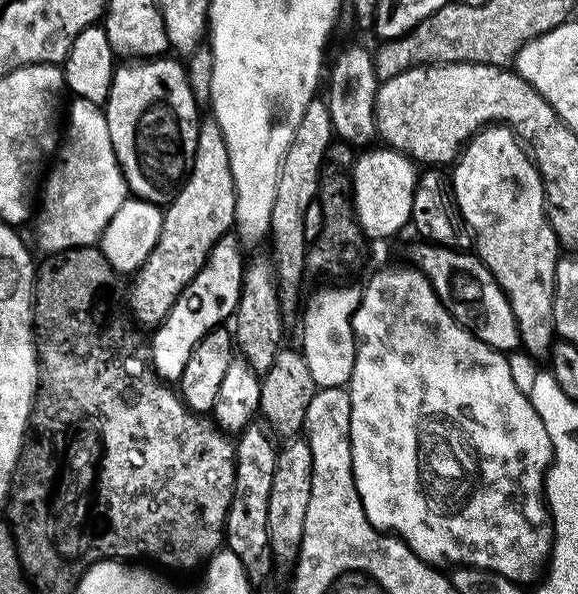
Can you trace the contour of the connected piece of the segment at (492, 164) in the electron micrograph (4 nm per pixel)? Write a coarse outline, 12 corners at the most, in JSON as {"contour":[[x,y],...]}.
{"contour":[[505,125],[453,162],[476,256],[521,348],[549,358],[560,246],[542,176]]}

